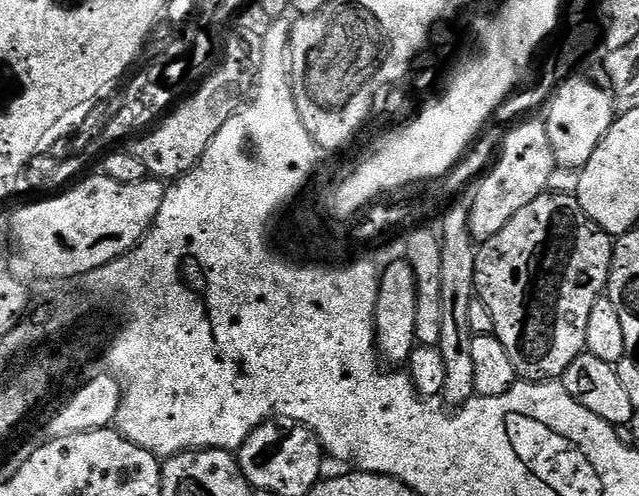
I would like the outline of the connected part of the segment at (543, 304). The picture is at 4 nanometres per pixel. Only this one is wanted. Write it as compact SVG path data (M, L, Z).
M549 191L543 193L534 203L526 203L498 235L494 235L489 241L483 242L476 250L476 297L490 311L490 319L494 319L494 335L506 347L506 353L510 355L510 361L514 363L517 374L521 378L529 381L555 381L563 378L566 367L578 359L578 355L585 352L584 344L586 343L586 322L590 320L590 310L593 309L594 303L599 297L605 296L608 287L608 276L612 270L612 250L614 248L613 238L598 223L594 223L582 211L582 207L577 203L575 196L567 193L558 193Z

